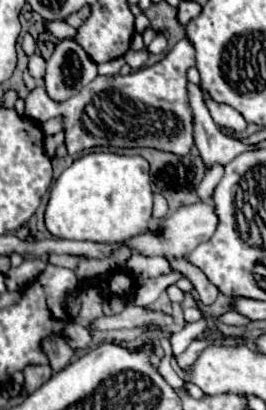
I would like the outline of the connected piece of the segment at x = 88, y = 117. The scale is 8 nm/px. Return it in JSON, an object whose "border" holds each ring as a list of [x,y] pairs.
{"border":[[[183,38],[175,44],[175,48],[169,52],[161,62],[141,68],[137,72],[131,72],[127,76],[115,74],[115,76],[97,76],[91,84],[87,84],[75,98],[69,98],[63,104],[51,102],[47,98],[47,92],[43,88],[35,88],[25,98],[25,114],[29,118],[35,118],[39,122],[55,118],[61,114],[65,118],[65,146],[71,156],[99,146],[113,146],[113,148],[155,148],[163,152],[171,152],[177,156],[189,154],[189,150],[195,144],[195,126],[193,126],[193,112],[189,104],[187,94],[187,70],[195,66],[195,50],[193,46]]]}

